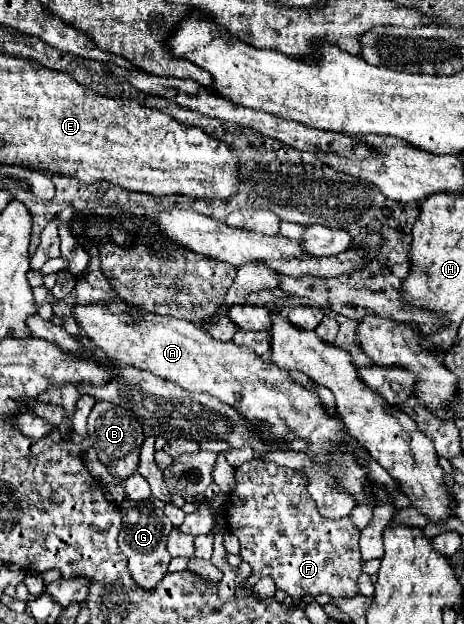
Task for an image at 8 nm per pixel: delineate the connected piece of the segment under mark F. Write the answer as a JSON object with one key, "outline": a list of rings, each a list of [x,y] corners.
{"outline":[[[250,460],[236,468],[234,478],[236,488],[226,502],[226,524],[240,540],[240,558],[252,566],[250,576],[244,580],[246,588],[270,576],[276,588],[292,598],[306,594],[352,598],[358,594],[356,582],[364,560],[358,550],[360,530],[352,526],[350,518],[322,518],[306,490],[308,480],[290,468]]]}

